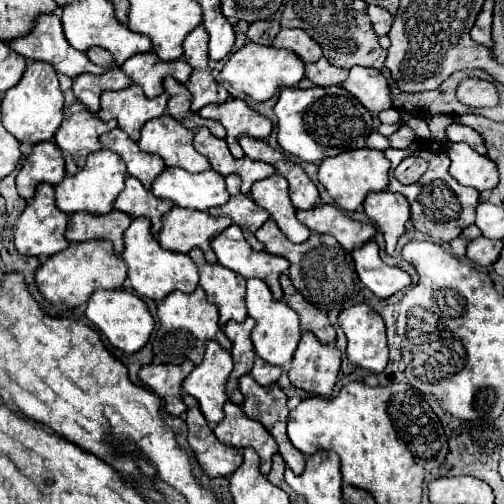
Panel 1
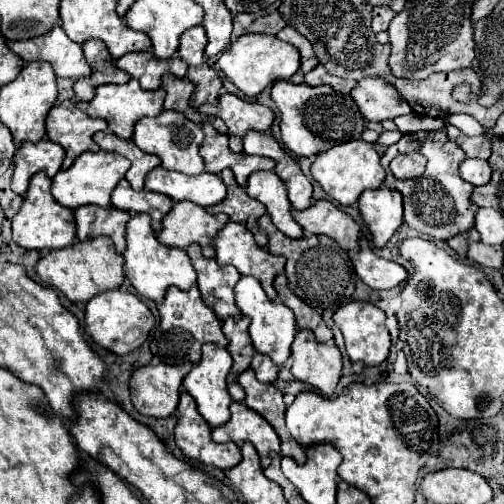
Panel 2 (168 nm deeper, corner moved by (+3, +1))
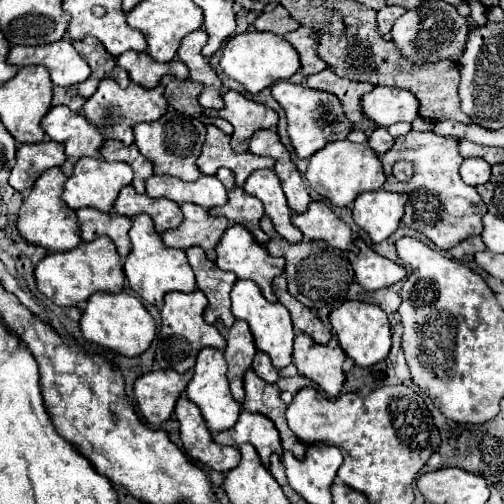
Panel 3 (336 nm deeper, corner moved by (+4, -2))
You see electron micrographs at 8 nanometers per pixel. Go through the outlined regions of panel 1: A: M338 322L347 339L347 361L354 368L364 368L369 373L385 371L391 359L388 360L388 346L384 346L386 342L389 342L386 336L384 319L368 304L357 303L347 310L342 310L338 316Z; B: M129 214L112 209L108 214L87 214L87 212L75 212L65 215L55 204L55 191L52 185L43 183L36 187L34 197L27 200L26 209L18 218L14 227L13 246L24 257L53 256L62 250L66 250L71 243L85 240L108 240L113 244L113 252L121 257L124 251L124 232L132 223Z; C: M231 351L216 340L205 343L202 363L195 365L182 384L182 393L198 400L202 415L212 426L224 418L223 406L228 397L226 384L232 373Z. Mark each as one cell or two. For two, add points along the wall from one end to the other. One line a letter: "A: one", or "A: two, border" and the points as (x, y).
A: one
B: two, border (69, 215), (64, 236), (71, 242)
C: one

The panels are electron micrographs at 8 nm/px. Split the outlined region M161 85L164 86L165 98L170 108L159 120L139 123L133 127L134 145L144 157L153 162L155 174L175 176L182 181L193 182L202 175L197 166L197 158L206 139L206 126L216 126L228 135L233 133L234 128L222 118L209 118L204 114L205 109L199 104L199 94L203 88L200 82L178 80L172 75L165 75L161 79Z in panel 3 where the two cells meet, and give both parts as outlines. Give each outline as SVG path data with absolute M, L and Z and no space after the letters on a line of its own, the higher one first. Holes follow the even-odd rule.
M165 75L161 79L161 85L165 89L165 98L169 107L173 110L197 118L204 125L213 125L218 127L224 134L231 135L233 126L230 122L222 118L210 117L204 114L205 109L199 104L199 94L203 88L200 82L192 80L178 80L172 75Z
M171 108L154 122L143 122L133 127L134 145L142 155L154 164L154 173L180 178L185 182L193 182L200 178L197 158L200 156L206 139L207 127L197 118L185 116Z

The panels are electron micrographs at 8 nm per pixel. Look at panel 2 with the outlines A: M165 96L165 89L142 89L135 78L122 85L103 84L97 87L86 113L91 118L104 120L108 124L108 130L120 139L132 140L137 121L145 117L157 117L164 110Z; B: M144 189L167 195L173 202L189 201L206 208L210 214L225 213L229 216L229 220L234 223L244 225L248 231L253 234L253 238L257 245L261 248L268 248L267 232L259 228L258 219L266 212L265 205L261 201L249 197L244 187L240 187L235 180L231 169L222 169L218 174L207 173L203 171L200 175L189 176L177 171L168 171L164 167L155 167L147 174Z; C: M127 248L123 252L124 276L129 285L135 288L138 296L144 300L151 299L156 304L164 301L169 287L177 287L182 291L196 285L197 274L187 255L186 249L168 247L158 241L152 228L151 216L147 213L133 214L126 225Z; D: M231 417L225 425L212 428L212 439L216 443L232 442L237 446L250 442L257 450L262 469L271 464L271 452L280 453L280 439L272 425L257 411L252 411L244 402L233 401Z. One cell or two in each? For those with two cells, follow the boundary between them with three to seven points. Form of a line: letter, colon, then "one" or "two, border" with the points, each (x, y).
A: one
B: two, border (218, 174), (226, 187), (226, 195), (219, 202), (211, 204), (206, 208)
C: one
D: one

